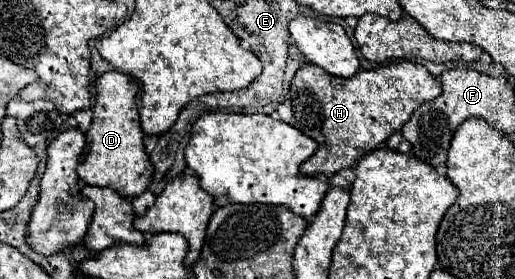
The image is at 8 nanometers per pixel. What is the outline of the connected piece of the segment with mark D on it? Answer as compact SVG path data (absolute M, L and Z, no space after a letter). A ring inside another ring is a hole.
M121 71L103 73L97 79L95 87L97 99L93 105L93 123L87 131L87 151L77 167L77 175L87 185L111 187L123 197L137 197L149 187L153 175L153 165L143 145L145 133L141 129L135 105L135 95L139 87L129 75Z

